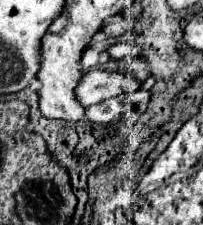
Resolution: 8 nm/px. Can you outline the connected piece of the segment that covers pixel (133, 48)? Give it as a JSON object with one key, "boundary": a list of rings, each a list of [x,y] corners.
{"boundary":[[[116,43],[108,49],[110,57],[122,59],[122,57],[138,57],[142,55],[142,45],[140,43]]]}

